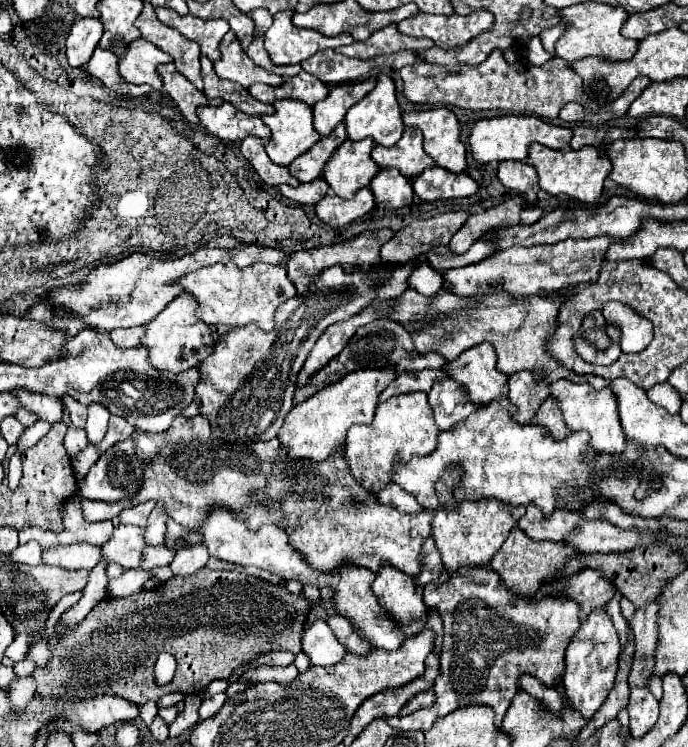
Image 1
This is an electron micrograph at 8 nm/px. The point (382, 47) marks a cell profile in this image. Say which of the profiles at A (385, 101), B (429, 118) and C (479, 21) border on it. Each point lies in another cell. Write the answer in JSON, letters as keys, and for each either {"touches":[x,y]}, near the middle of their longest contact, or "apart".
{"A":"apart","B":"apart","C":{"touches":[414,36]}}

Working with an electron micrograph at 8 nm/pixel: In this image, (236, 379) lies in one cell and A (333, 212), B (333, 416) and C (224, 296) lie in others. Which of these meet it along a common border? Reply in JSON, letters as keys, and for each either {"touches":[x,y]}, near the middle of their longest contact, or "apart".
{"A":"apart","B":{"touches":[283,421]},"C":{"touches":[274,319]}}

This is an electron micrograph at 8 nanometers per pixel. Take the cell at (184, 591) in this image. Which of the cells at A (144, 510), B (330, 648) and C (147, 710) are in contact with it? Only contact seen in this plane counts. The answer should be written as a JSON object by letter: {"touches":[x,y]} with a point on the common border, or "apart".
{"A":"apart","B":{"touches":[301,635]},"C":{"touches":[148,700]}}

